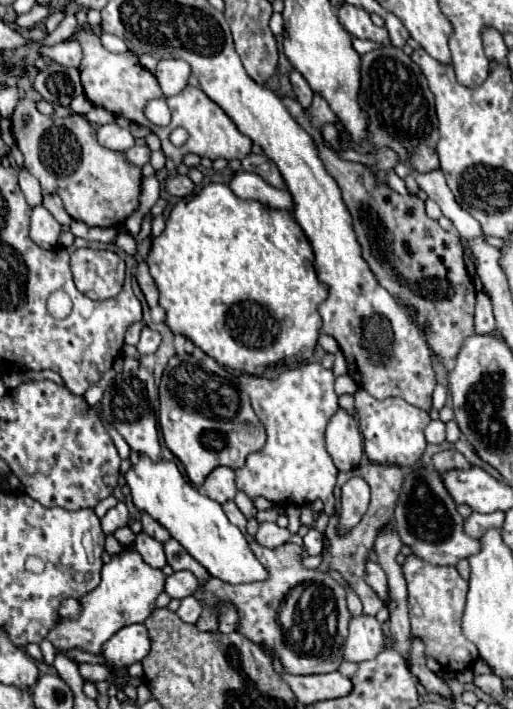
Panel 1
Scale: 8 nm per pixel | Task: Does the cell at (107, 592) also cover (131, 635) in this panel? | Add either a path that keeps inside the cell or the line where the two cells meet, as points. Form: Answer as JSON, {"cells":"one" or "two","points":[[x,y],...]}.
{"cells":"two","points":[[101,655],[106,642],[118,630],[130,624],[144,623]]}

